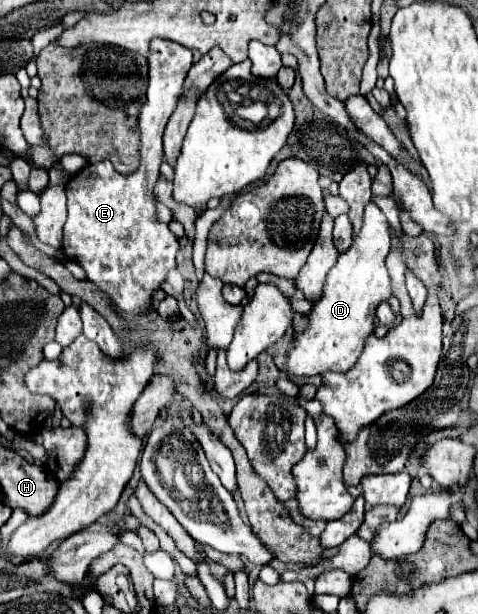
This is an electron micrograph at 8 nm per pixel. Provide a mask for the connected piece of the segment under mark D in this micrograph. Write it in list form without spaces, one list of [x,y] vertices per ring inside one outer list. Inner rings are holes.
[[[370,202],[364,210],[364,226],[360,234],[354,238],[354,244],[338,256],[336,266],[326,276],[322,296],[312,302],[312,310],[306,314],[306,328],[292,336],[292,348],[286,352],[288,374],[310,376],[302,374],[304,368],[312,368],[312,374],[322,374],[326,370],[346,372],[356,364],[364,340],[374,330],[376,306],[390,298],[390,276],[386,270],[388,252],[390,226],[380,208]]]

